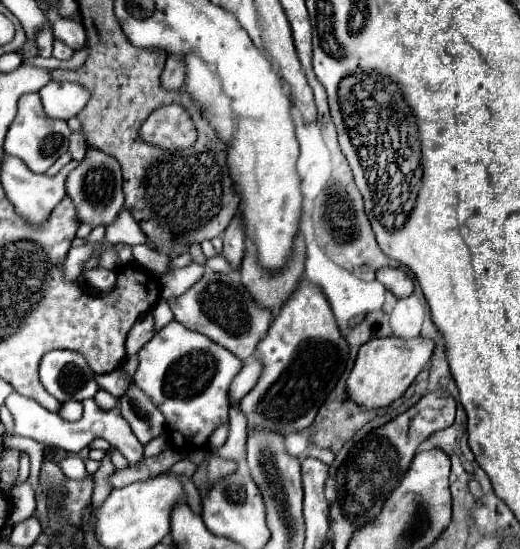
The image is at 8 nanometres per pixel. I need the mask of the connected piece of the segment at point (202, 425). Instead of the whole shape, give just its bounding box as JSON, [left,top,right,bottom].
[133,321,243,447]

